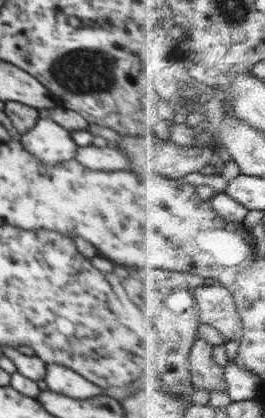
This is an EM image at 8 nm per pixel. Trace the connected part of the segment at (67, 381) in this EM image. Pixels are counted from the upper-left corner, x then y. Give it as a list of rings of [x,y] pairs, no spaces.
[[[46,364],[46,366],[48,366],[48,372],[46,372],[44,380],[48,388],[56,394],[78,399],[104,395],[104,389],[101,386],[86,380],[70,367],[60,364]]]

